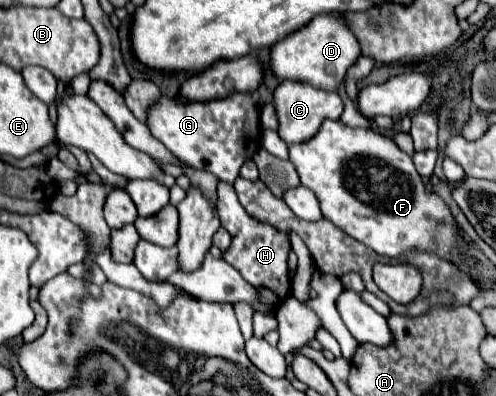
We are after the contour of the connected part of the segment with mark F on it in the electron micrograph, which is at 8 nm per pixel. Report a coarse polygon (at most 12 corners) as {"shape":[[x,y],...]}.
{"shape":[[325,120],[289,144],[323,216],[379,254],[455,262],[447,204],[409,154]]}

